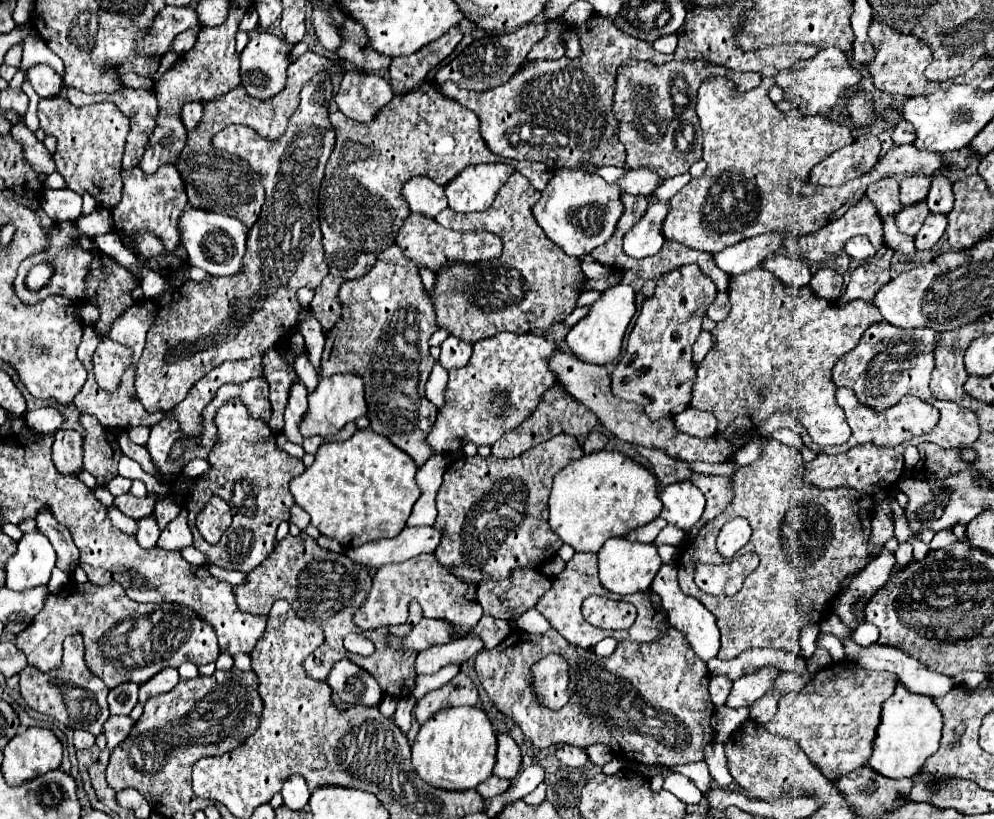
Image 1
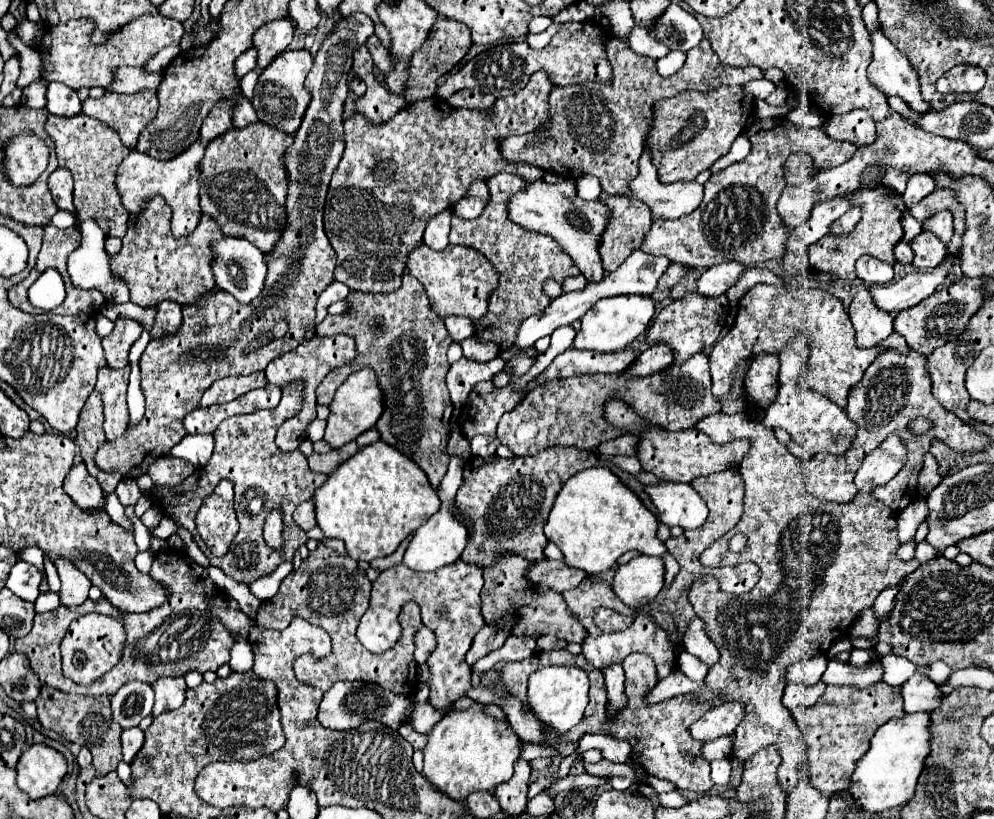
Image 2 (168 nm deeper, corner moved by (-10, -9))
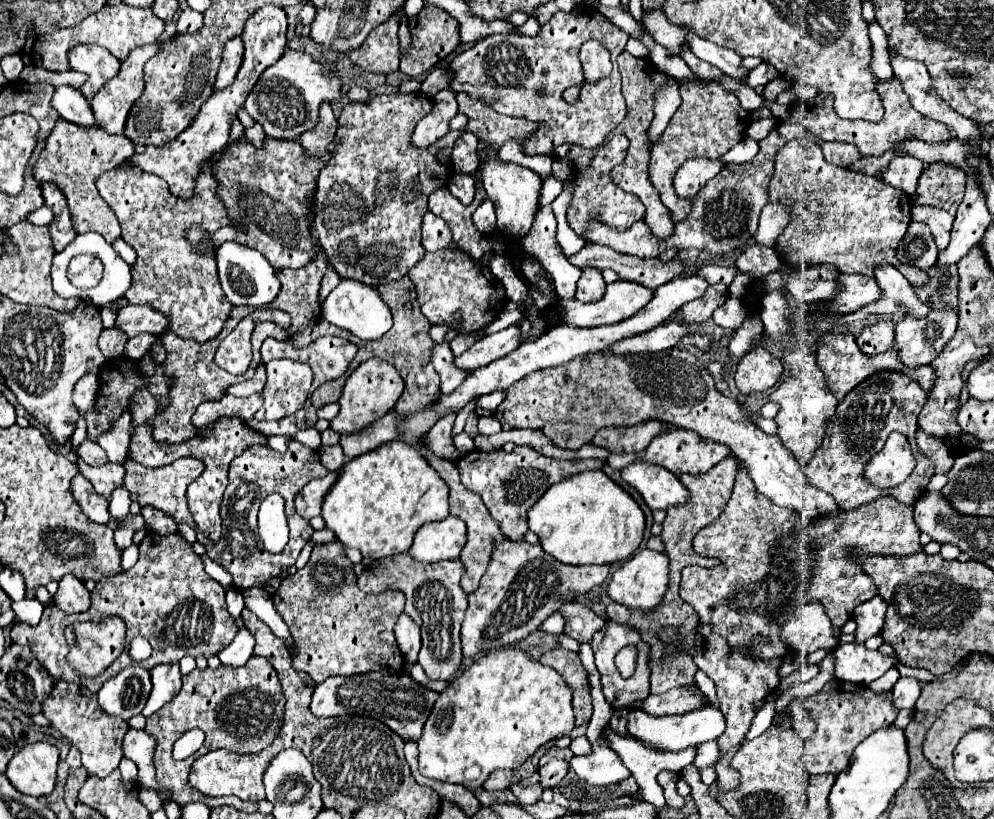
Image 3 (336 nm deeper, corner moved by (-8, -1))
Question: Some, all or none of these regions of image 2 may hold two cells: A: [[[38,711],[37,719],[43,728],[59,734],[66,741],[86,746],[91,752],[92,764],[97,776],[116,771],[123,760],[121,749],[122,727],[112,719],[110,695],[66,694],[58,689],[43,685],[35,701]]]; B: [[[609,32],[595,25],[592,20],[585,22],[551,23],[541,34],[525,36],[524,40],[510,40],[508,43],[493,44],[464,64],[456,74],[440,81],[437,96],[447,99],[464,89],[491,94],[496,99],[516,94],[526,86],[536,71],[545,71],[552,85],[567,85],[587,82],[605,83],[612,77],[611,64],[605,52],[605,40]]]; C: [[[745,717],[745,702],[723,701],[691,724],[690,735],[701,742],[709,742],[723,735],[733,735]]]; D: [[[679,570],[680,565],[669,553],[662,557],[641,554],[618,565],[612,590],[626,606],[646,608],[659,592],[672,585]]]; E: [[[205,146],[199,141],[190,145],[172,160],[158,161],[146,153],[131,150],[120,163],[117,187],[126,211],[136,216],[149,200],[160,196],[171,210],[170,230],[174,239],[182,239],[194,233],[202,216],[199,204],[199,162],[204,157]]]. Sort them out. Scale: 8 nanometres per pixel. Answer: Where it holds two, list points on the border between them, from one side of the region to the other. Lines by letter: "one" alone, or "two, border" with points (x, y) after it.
A: one
B: two, border (565, 24), (540, 48), (535, 48), (524, 39)
C: one
D: two, border (661, 557), (664, 565), (663, 588)
E: one

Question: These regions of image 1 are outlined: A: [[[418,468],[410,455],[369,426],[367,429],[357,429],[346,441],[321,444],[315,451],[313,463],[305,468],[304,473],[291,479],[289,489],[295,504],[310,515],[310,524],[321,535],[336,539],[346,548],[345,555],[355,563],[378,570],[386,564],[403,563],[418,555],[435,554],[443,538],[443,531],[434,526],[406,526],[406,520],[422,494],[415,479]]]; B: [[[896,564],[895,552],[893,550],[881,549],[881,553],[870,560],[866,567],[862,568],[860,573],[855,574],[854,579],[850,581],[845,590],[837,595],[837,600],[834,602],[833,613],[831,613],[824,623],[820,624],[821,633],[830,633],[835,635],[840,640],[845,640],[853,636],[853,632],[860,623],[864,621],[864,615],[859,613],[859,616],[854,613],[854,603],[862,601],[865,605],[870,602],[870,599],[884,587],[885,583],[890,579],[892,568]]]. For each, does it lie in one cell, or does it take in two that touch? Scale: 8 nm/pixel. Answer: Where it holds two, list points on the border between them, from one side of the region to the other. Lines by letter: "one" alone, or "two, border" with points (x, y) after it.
A: two, border (405, 525), (394, 536), (346, 548)
B: two, border (833, 611), (839, 621), (853, 631)

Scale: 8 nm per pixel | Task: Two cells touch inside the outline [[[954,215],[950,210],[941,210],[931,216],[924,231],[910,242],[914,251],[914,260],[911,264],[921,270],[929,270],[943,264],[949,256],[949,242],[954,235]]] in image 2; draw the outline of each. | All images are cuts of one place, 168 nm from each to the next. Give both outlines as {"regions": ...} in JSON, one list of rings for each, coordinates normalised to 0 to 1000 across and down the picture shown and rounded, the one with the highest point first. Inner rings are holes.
{"regions":[[[[947,256],[937,264],[937,267],[933,274],[929,275],[931,282],[935,282],[944,288],[946,293],[950,294],[952,299],[955,299],[958,288],[960,287],[959,276],[960,263],[956,256]]],[[[930,281],[914,298],[920,306],[920,317],[916,322],[927,330],[942,327],[955,313],[955,299],[935,282]]]]}

